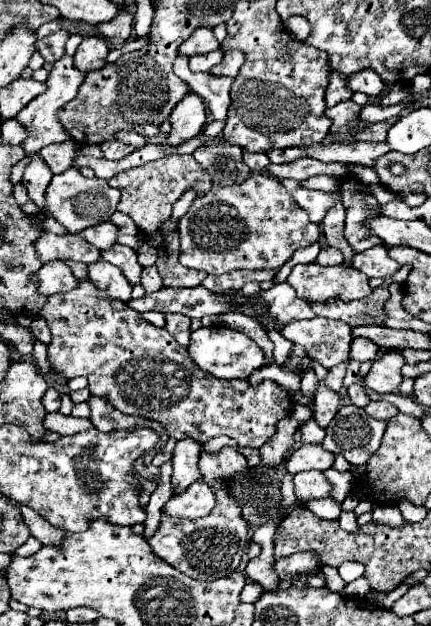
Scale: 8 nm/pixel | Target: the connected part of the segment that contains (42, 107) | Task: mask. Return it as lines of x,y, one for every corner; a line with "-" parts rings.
64,55
62,59
58,59
58,61
54,63
54,67
52,67
52,71
50,71
50,75
48,75
48,79
46,79
48,89
46,89
42,95
38,95
34,101
30,101
30,105
26,105
26,107
18,113
18,117
16,117
18,123
20,123
20,125
26,129
26,133
28,133
28,137
26,137
24,143
22,143
22,149
26,151
26,155
38,153
42,147
46,147
46,145
50,145
50,143
64,143
64,139
70,139
70,135
66,133
66,129
62,127
62,123
60,123
60,119
58,119
58,109
60,109
62,105
66,105
70,99
76,97
78,87
82,85
82,81
84,81
84,73
74,67
74,59
72,59
70,55

